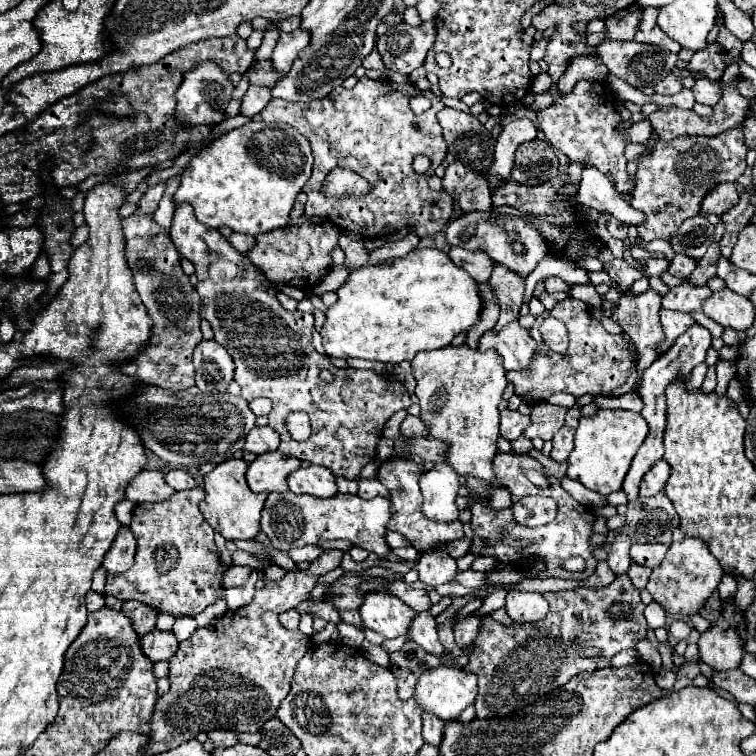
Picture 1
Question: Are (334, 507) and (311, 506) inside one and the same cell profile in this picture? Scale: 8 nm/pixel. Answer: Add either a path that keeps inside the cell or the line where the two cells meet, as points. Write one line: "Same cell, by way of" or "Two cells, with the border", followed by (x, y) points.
Same cell, by way of (323, 508)

